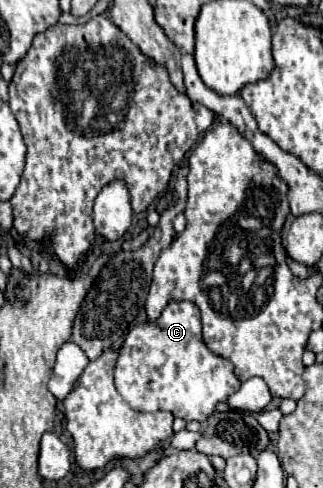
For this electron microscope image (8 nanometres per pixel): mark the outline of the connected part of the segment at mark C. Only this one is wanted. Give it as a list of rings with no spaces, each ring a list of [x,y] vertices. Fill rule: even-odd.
[[[170,303],[156,323],[144,323],[124,339],[116,363],[116,389],[138,411],[170,411],[184,421],[206,421],[220,401],[240,387],[232,363],[212,355],[200,339],[200,311],[194,303]]]

